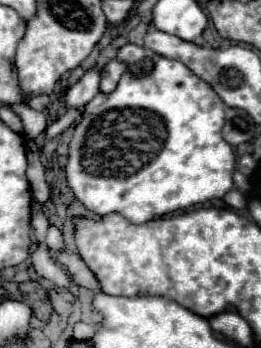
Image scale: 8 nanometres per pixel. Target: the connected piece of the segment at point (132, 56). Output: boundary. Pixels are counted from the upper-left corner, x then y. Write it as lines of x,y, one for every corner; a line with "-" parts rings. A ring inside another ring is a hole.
125,45
125,47
119,49
117,59
125,61
125,63
139,63
145,55
147,55
147,53
145,53
143,47
137,47
137,45

